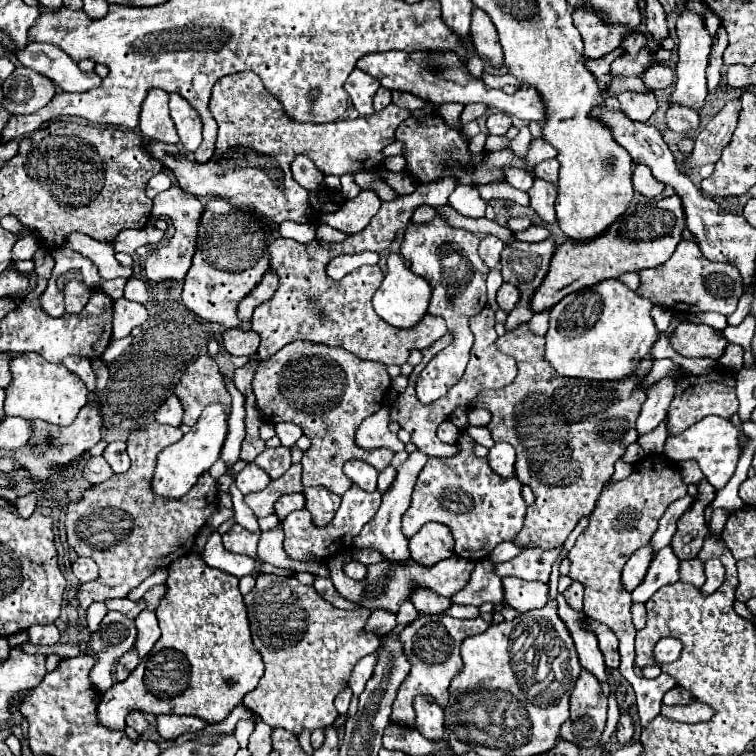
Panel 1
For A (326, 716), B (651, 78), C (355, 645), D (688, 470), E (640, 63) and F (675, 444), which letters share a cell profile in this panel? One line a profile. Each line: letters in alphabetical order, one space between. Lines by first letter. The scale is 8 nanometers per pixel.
A C
B
D
E
F

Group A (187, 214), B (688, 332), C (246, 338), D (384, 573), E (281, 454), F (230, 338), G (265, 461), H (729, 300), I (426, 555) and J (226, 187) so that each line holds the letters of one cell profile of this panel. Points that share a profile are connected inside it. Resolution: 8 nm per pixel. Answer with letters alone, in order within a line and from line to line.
A
B
C F
D
E G
H
I
J

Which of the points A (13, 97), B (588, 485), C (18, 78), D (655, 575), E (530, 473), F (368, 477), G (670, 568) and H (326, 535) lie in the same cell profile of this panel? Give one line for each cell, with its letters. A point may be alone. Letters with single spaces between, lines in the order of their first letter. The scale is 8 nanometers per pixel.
A C
B E
D G
F
H

